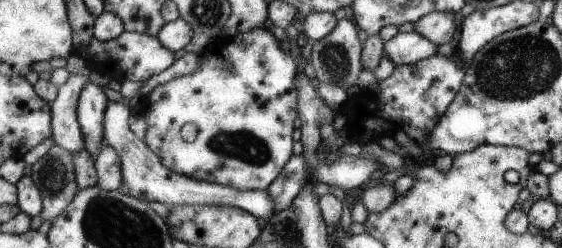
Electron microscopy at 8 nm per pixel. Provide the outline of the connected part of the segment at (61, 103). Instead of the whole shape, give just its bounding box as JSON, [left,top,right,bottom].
[50,74,89,152]

